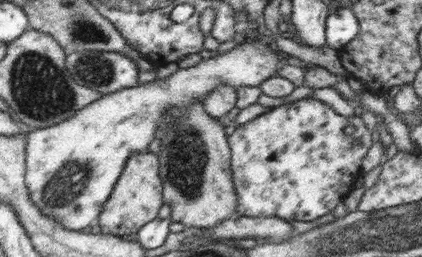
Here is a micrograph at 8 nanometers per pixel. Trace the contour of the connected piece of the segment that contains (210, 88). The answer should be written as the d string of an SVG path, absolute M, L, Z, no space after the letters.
M245 42L235 46L233 50L218 54L213 58L203 59L197 66L182 68L174 72L166 80L148 82L134 87L124 88L114 93L102 95L99 100L88 104L76 112L71 118L60 124L46 128L32 129L27 135L26 143L26 173L25 184L28 187L30 200L40 210L50 216L52 220L60 222L64 228L84 231L94 220L112 194L114 186L125 168L126 161L135 152L148 151L156 136L159 135L160 126L166 118L166 107L187 108L197 100L205 99L220 85L232 85L236 88L242 86L260 86L264 80L271 78L284 64L284 54L272 52L269 46L262 42Z

